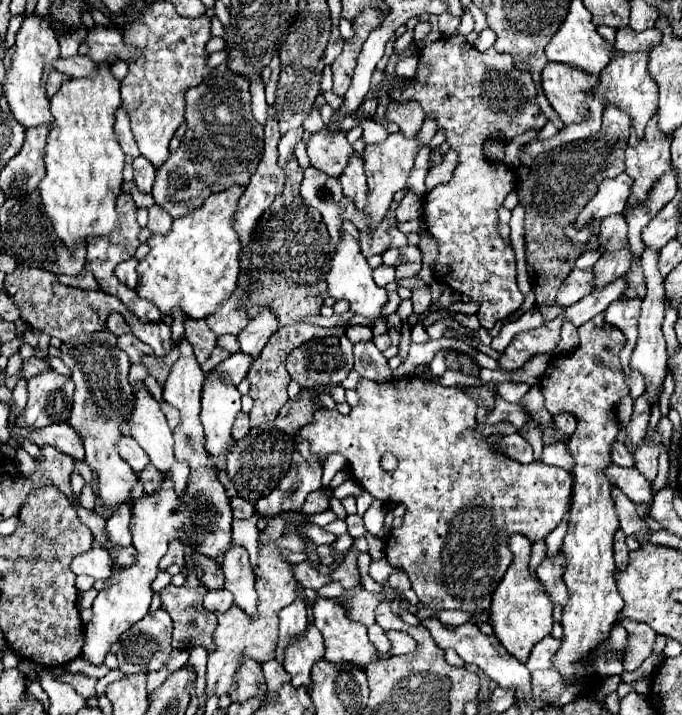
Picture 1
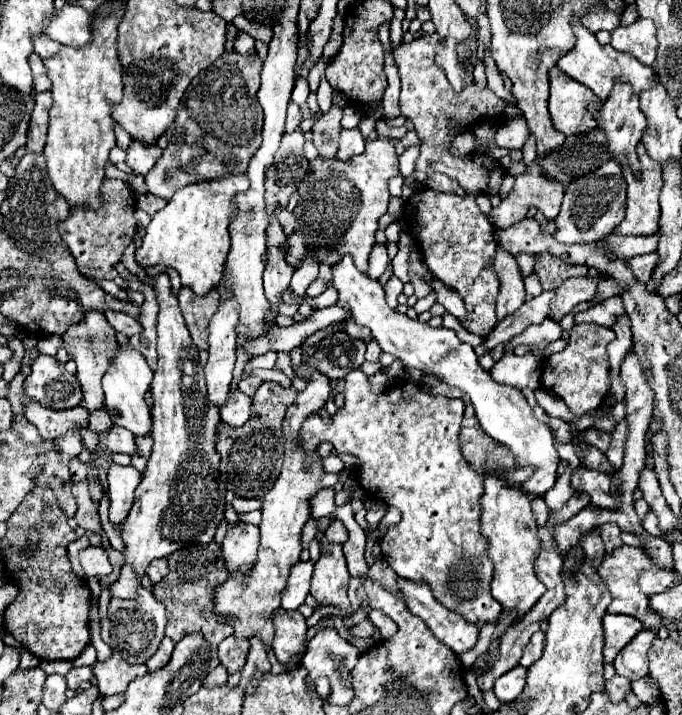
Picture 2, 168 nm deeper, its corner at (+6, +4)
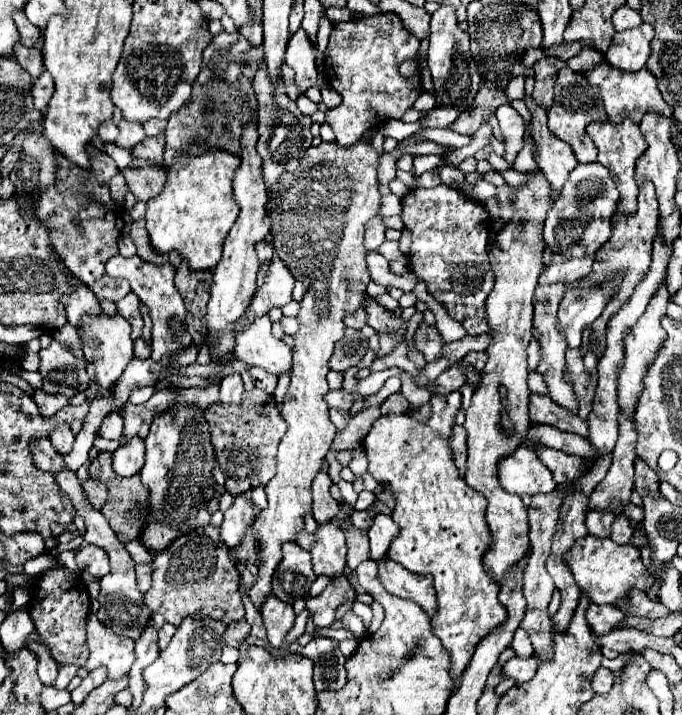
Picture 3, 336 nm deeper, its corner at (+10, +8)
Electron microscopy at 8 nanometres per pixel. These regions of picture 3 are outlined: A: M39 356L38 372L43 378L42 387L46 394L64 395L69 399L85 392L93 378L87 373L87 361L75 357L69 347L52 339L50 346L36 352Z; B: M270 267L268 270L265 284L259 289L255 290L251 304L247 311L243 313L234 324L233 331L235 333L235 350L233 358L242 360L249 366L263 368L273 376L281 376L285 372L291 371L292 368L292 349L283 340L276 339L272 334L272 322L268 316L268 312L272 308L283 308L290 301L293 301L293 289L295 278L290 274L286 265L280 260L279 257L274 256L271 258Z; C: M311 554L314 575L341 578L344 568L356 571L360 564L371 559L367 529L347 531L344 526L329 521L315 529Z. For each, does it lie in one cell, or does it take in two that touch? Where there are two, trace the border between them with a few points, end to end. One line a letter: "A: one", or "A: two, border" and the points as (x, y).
A: one
B: two, border (266, 313), (255, 316), (234, 332)
C: two, border (346, 530), (344, 532), (344, 540), (346, 544), (345, 563), (347, 565)

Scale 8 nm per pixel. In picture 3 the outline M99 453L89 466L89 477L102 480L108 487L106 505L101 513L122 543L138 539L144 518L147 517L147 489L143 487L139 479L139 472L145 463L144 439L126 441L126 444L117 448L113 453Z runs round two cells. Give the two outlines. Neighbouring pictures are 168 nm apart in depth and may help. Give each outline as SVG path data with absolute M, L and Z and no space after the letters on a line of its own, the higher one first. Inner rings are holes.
M133 439L111 453L112 470L115 475L125 479L139 475L145 463L144 439Z
M99 452L98 457L89 466L89 477L102 480L108 487L106 505L102 508L102 515L110 524L113 532L116 533L122 543L139 538L139 531L143 528L144 518L147 517L147 489L143 487L139 475L122 479L115 475L112 470L111 453Z

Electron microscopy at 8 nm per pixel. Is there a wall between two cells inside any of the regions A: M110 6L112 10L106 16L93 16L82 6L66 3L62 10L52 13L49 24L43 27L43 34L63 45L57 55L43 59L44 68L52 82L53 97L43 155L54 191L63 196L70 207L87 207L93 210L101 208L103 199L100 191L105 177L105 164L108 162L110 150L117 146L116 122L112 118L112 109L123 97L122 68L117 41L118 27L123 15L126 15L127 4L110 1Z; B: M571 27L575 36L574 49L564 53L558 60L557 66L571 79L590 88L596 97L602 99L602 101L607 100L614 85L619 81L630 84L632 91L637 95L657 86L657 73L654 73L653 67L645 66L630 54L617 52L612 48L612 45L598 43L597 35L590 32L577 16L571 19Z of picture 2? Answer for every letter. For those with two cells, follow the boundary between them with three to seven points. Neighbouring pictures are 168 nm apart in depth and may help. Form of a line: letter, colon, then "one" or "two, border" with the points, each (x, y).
A: two, border (93, 16), (89, 24), (92, 38), (88, 43), (80, 47), (63, 45)
B: one

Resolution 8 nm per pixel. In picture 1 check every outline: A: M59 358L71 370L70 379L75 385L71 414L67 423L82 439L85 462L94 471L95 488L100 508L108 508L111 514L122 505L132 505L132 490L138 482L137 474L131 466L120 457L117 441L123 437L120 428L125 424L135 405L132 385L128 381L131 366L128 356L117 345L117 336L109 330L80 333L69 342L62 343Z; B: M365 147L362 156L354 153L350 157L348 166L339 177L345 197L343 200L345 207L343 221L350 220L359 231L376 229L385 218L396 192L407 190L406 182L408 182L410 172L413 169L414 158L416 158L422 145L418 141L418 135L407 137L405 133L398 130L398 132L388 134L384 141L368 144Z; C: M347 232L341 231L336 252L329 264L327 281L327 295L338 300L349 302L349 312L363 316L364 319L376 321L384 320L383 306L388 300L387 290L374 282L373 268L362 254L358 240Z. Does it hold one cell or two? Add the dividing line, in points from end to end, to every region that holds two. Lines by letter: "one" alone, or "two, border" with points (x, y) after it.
A: one
B: two, border (361, 156), (368, 188), (366, 203), (358, 211), (351, 201), (345, 197)
C: one

